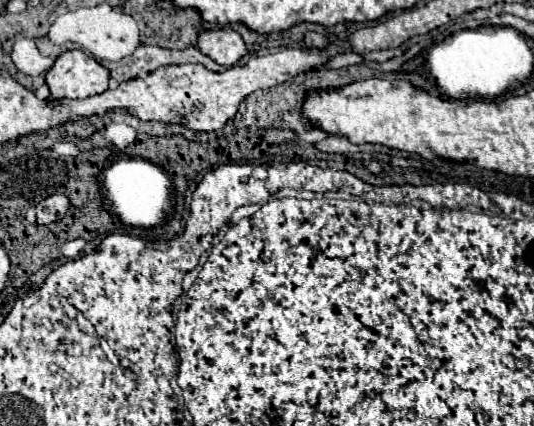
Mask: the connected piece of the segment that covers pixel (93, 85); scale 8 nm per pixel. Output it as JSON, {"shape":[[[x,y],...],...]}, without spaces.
{"shape":[[[75,49],[55,59],[45,81],[53,99],[85,99],[107,91],[109,71],[85,51]]]}

